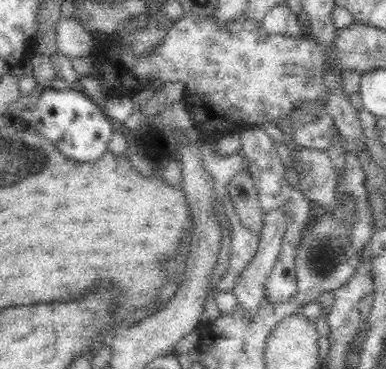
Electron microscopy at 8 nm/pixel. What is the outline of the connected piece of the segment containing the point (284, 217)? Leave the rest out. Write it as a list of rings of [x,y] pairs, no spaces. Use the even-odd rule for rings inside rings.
[[[280,203],[268,211],[264,211],[264,217],[262,217],[262,227],[258,229],[258,247],[256,247],[256,255],[252,259],[252,263],[244,269],[244,277],[238,279],[236,283],[236,297],[238,301],[252,313],[256,309],[256,305],[260,305],[260,293],[262,293],[262,283],[266,283],[266,279],[270,277],[272,269],[274,269],[274,263],[278,261],[280,257],[280,251],[282,251],[282,241],[284,241],[284,233],[288,229],[288,225],[294,221],[294,209],[288,209],[286,203]]]

